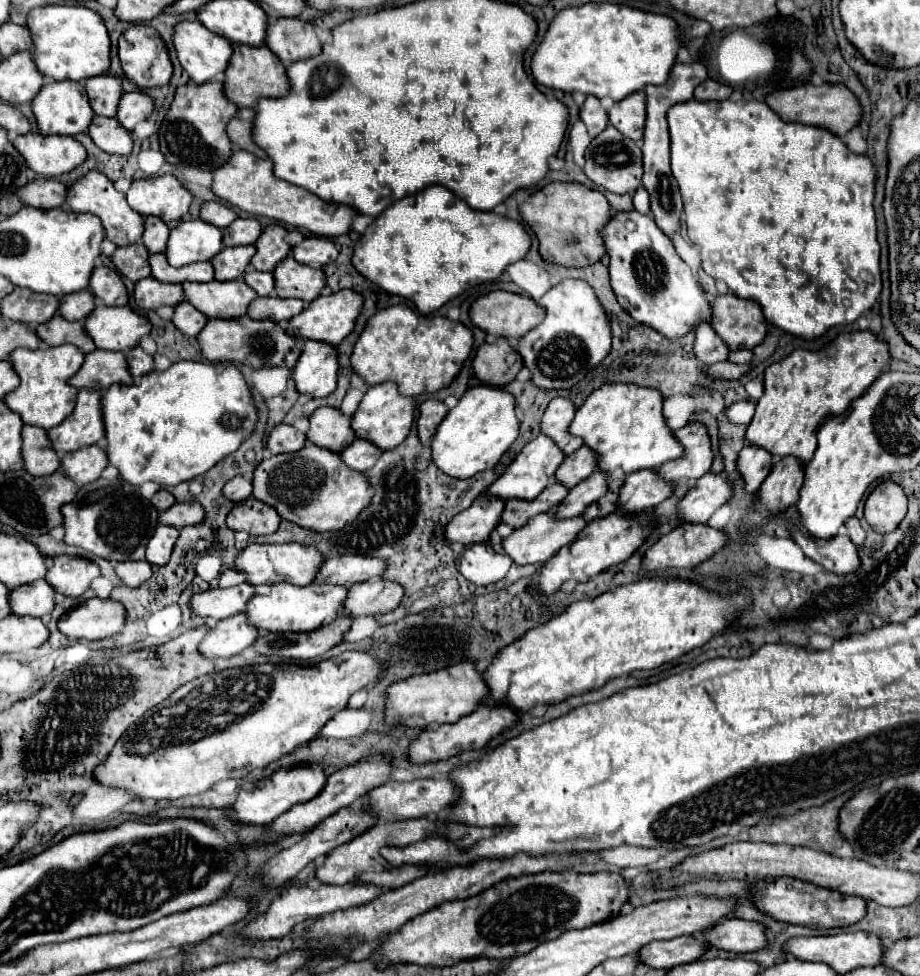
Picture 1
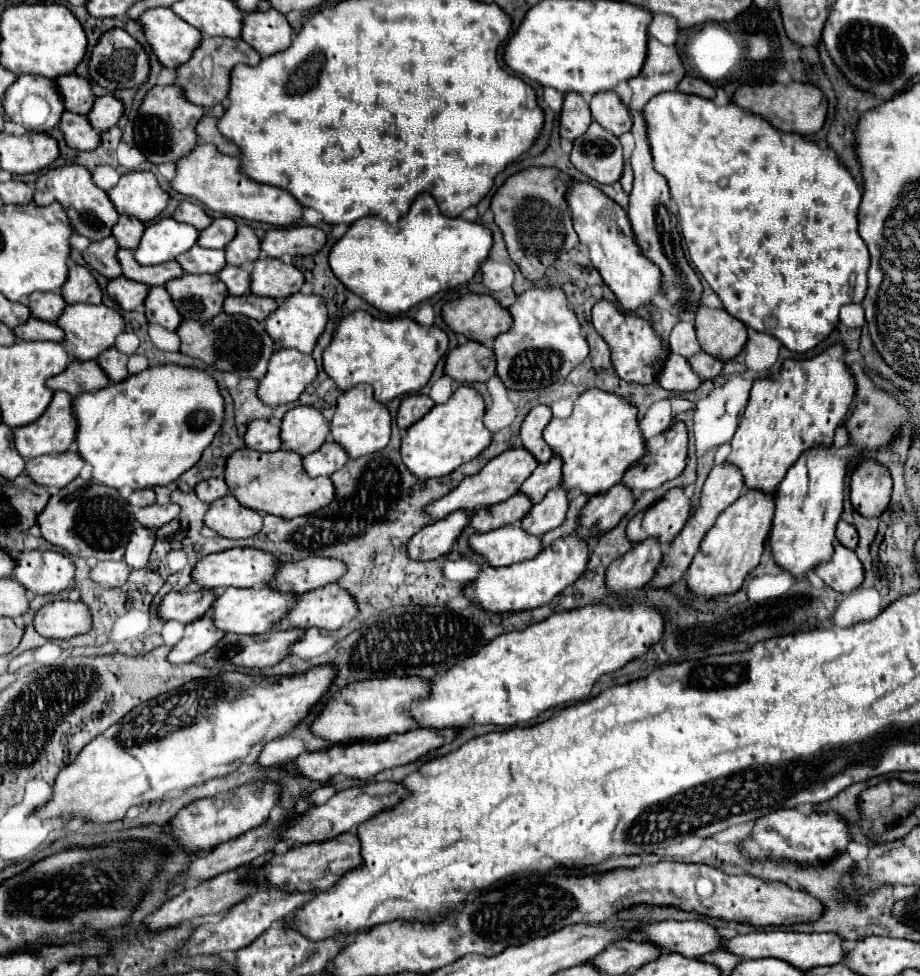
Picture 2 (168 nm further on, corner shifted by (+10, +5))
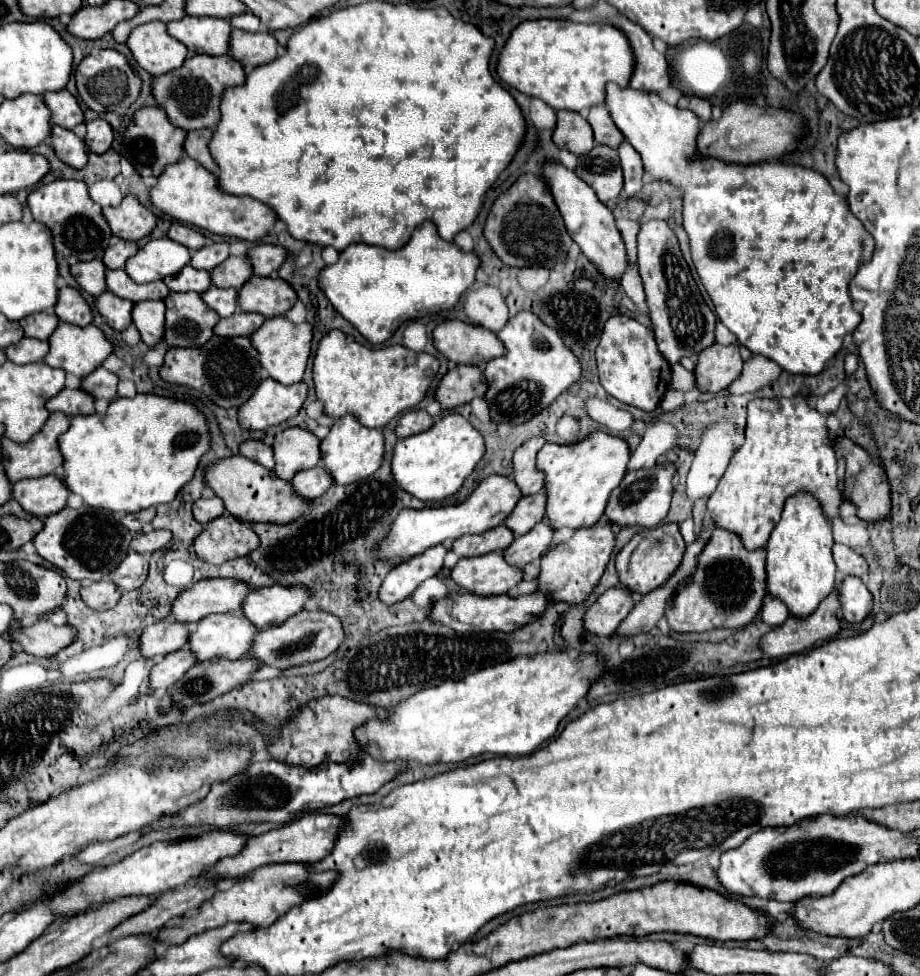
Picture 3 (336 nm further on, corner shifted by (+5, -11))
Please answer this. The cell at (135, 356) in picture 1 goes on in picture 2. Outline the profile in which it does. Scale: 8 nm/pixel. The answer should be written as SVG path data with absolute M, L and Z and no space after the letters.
M108 348L104 350L98 358L96 358L98 366L104 370L104 374L116 384L120 380L124 380L128 376L128 370L126 370L126 362L128 362L128 356L118 352L116 348Z

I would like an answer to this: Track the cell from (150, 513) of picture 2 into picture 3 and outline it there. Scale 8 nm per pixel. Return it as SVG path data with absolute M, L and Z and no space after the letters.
M151 530L151 532L139 532L135 534L131 548L141 552L141 554L151 554L159 548L163 548L169 540L171 540L171 532L169 530Z

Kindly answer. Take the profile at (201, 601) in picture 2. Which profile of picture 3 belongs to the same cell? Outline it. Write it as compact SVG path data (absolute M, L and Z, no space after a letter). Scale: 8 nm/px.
M171 618L159 620L147 628L143 628L141 634L141 650L147 658L163 658L169 652L175 652L183 648L189 642L189 626L185 622L177 622Z

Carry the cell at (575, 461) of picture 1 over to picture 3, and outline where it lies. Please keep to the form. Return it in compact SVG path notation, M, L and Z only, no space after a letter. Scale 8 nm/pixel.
M541 490L533 496L521 498L511 516L505 520L505 526L509 526L515 532L515 536L529 532L545 514L545 504L547 504L545 496L547 496L545 490Z

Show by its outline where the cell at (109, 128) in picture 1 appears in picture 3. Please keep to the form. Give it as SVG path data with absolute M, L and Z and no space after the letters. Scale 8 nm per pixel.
M53 126L53 148L55 154L73 168L85 168L87 166L87 146L85 142L71 130Z

